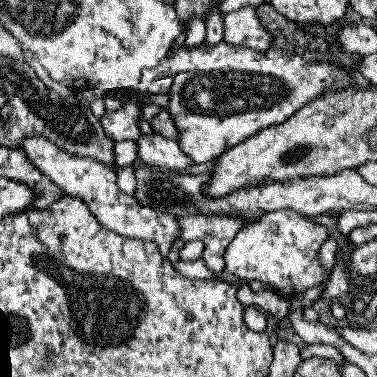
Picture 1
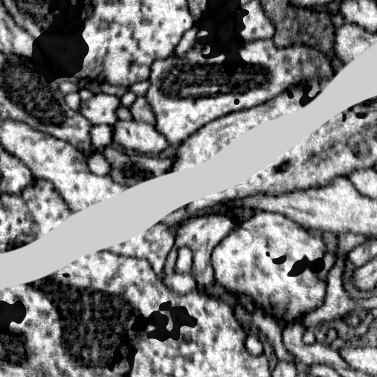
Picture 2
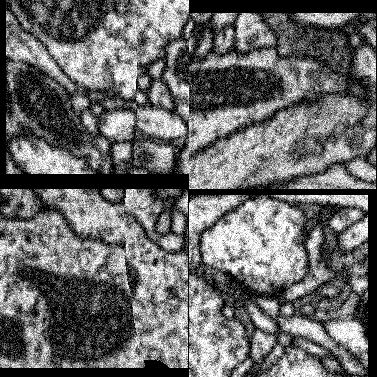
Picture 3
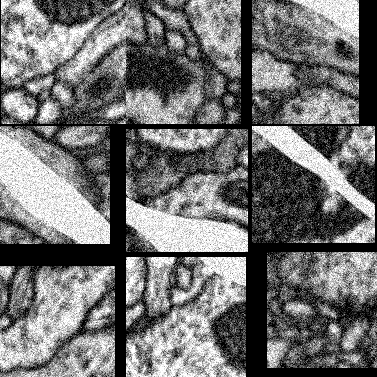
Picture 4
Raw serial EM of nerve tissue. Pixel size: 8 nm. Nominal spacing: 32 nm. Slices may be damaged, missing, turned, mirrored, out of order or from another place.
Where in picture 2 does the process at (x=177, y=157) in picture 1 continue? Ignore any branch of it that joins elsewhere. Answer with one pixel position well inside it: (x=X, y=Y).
(x=142, y=138)

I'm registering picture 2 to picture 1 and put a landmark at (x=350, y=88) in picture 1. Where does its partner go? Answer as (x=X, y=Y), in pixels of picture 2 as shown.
(x=322, y=71)

